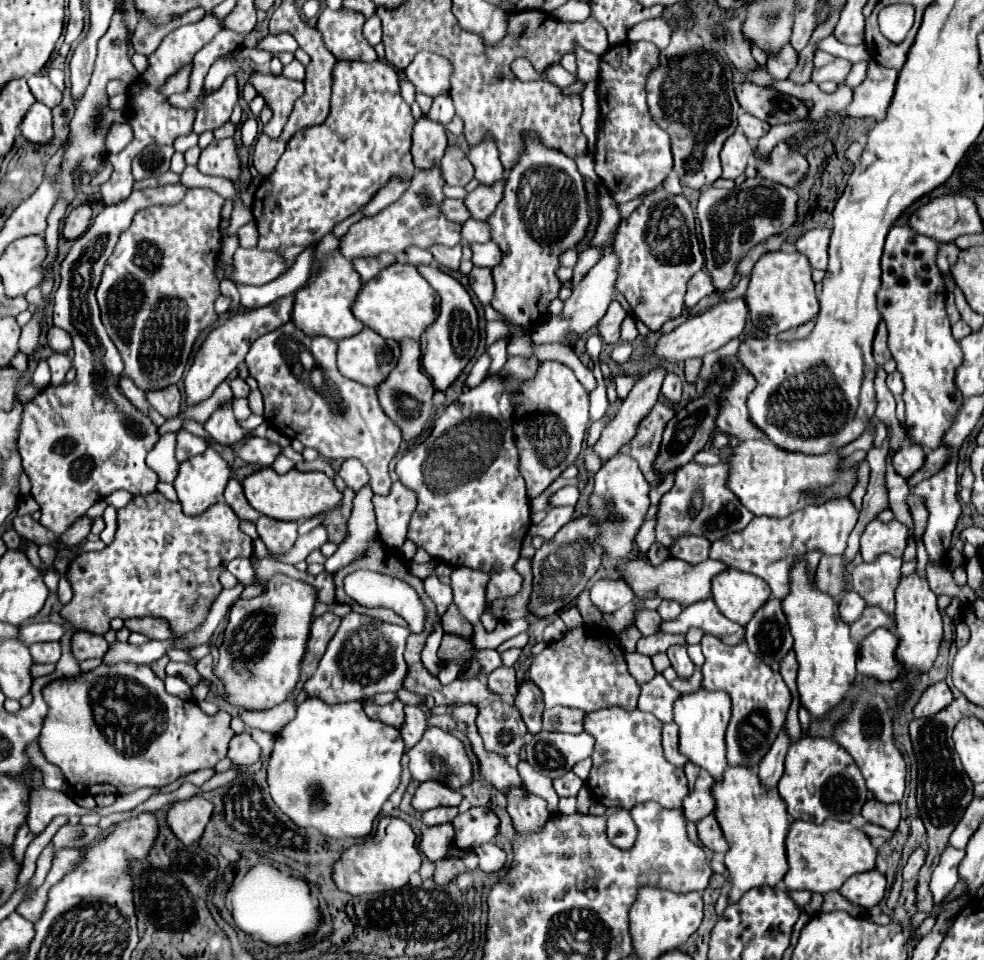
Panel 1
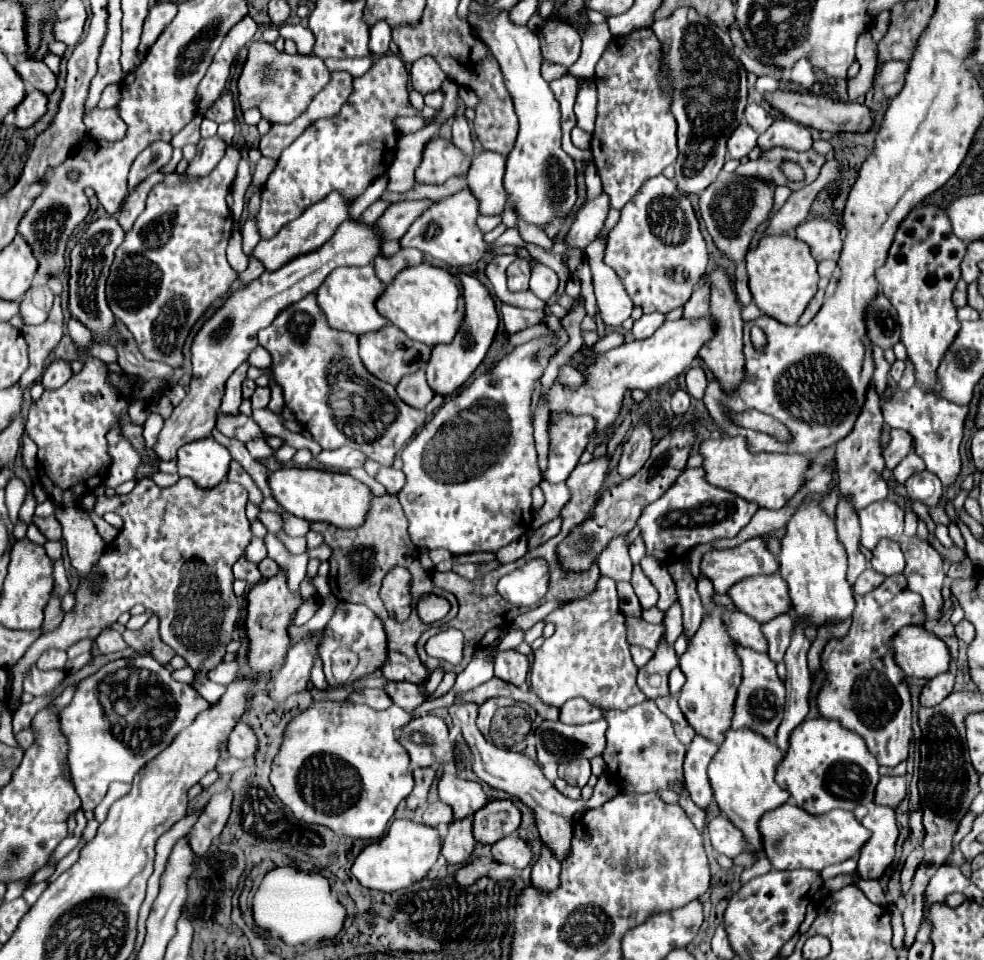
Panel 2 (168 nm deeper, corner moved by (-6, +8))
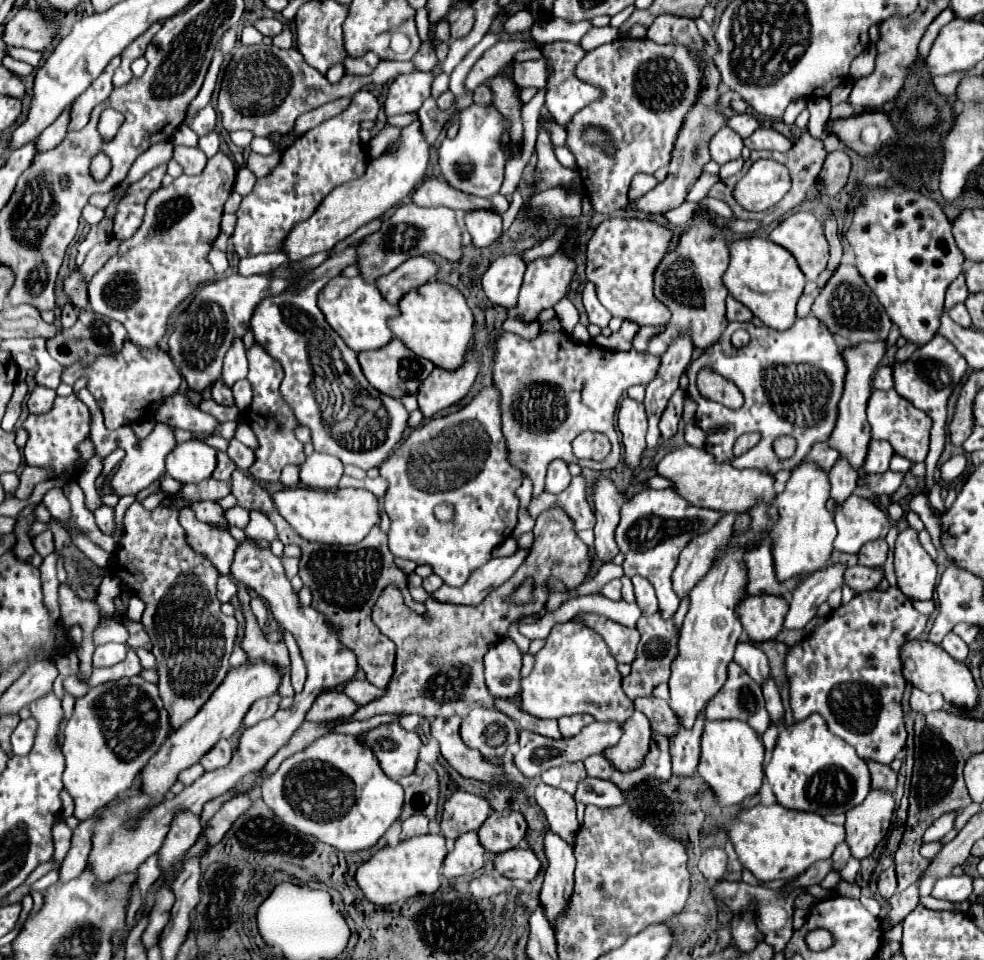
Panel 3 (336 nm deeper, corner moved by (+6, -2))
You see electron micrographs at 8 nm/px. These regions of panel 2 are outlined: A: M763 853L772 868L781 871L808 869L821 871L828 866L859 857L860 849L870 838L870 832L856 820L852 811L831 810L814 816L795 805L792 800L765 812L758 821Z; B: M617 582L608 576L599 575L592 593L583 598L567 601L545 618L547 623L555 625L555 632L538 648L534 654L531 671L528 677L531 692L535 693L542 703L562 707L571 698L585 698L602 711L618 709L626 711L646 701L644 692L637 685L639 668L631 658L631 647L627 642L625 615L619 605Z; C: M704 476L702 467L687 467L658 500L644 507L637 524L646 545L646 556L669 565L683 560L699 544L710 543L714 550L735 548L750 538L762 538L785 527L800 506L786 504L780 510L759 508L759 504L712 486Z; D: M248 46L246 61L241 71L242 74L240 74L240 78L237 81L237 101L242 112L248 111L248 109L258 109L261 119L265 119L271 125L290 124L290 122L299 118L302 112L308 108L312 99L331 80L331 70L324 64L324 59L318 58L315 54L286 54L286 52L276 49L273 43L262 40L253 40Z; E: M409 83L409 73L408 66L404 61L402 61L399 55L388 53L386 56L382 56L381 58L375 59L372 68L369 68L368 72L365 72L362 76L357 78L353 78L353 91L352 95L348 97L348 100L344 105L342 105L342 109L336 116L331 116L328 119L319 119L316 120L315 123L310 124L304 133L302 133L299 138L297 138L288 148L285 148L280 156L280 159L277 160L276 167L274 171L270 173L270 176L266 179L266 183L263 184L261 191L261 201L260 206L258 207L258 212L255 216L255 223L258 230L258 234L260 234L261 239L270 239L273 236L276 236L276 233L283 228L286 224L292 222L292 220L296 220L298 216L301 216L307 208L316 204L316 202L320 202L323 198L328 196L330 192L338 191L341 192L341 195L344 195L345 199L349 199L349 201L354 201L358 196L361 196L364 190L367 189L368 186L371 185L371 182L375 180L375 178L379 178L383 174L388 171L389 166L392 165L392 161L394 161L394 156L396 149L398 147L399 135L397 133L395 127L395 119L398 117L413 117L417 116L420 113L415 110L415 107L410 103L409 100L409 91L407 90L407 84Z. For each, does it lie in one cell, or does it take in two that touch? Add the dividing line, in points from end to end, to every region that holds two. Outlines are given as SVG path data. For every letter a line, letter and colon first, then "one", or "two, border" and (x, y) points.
A: one
B: one
C: two, border (759, 508), (733, 537), (723, 537), (710, 543)
D: one
E: one

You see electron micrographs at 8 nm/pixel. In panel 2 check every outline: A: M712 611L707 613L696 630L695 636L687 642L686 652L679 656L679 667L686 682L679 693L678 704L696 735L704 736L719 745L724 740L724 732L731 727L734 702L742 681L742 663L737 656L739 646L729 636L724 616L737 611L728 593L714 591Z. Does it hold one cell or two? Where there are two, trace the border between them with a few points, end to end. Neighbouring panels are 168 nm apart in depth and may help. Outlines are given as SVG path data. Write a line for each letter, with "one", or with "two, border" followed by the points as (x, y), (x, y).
A: one

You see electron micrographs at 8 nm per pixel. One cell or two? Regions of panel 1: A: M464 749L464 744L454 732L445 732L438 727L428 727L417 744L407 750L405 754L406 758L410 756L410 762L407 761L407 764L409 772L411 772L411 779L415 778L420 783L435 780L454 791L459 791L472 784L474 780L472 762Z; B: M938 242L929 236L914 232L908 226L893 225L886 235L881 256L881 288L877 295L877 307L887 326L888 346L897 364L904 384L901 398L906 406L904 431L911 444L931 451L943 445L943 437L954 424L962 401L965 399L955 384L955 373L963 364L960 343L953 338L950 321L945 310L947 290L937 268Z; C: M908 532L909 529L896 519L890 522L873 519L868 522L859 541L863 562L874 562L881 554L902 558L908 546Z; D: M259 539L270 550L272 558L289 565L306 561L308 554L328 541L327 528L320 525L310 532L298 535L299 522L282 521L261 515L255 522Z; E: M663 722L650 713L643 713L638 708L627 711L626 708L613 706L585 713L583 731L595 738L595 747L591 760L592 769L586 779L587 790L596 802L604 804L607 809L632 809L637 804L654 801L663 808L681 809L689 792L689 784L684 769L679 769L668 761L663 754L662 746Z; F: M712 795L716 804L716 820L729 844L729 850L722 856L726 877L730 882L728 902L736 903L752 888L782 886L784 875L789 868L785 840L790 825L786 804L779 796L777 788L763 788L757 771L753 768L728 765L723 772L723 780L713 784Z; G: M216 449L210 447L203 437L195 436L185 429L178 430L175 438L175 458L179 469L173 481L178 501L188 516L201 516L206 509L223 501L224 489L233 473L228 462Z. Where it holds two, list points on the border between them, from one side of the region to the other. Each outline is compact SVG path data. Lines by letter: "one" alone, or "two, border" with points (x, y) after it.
A: one
B: one
C: one
D: two, border (299, 535), (288, 549), (275, 557)
E: one
F: one
G: two, border (208, 444), (200, 453), (179, 463)

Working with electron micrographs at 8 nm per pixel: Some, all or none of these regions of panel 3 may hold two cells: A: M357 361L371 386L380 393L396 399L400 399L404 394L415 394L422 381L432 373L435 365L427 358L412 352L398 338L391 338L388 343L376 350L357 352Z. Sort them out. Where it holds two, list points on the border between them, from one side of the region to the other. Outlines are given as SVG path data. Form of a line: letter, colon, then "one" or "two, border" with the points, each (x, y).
A: one

